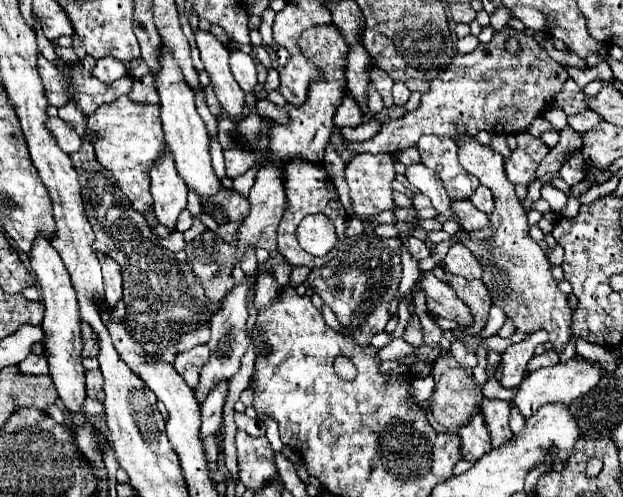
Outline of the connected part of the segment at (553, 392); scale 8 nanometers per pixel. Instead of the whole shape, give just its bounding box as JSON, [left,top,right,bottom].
[512,357,604,419]

